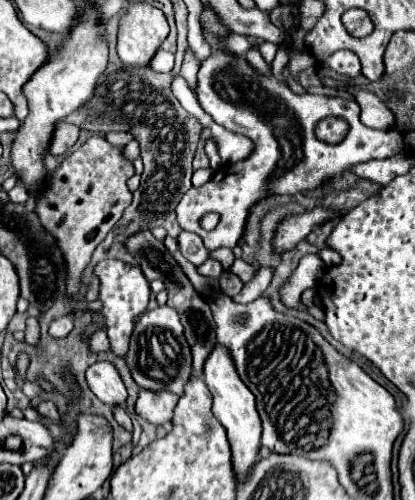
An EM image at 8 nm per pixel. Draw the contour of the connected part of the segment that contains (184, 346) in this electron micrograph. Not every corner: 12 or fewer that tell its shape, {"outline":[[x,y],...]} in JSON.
{"outline":[[174,308],[138,320],[126,362],[142,390],[178,396],[192,372]]}

